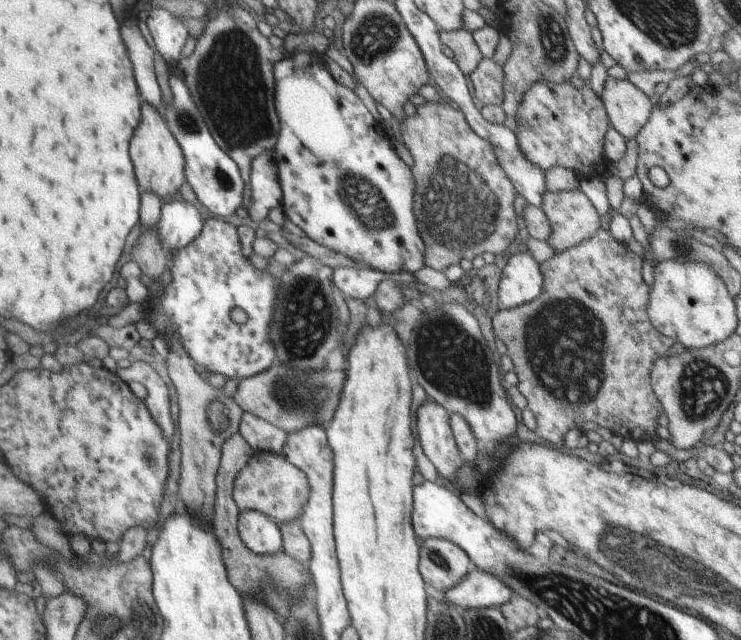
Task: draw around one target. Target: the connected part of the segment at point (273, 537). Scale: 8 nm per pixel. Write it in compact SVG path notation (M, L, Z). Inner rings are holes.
M261 511L240 514L239 530L245 544L258 555L274 555L283 548L279 524Z

